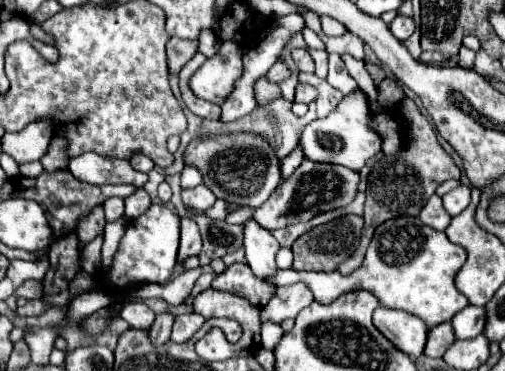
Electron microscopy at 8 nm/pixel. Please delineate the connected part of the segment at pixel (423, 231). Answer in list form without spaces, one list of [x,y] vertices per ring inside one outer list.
[[[401,216],[377,226],[375,236],[367,248],[367,256],[359,270],[343,276],[341,272],[299,272],[299,270],[281,270],[277,278],[267,282],[277,286],[305,282],[313,292],[317,302],[331,302],[341,296],[345,290],[367,290],[381,300],[381,306],[405,310],[421,318],[429,328],[451,322],[451,318],[463,310],[469,302],[459,294],[453,280],[461,264],[465,264],[465,250],[457,244],[451,244],[443,232],[437,232],[429,226],[423,226],[417,216]]]

